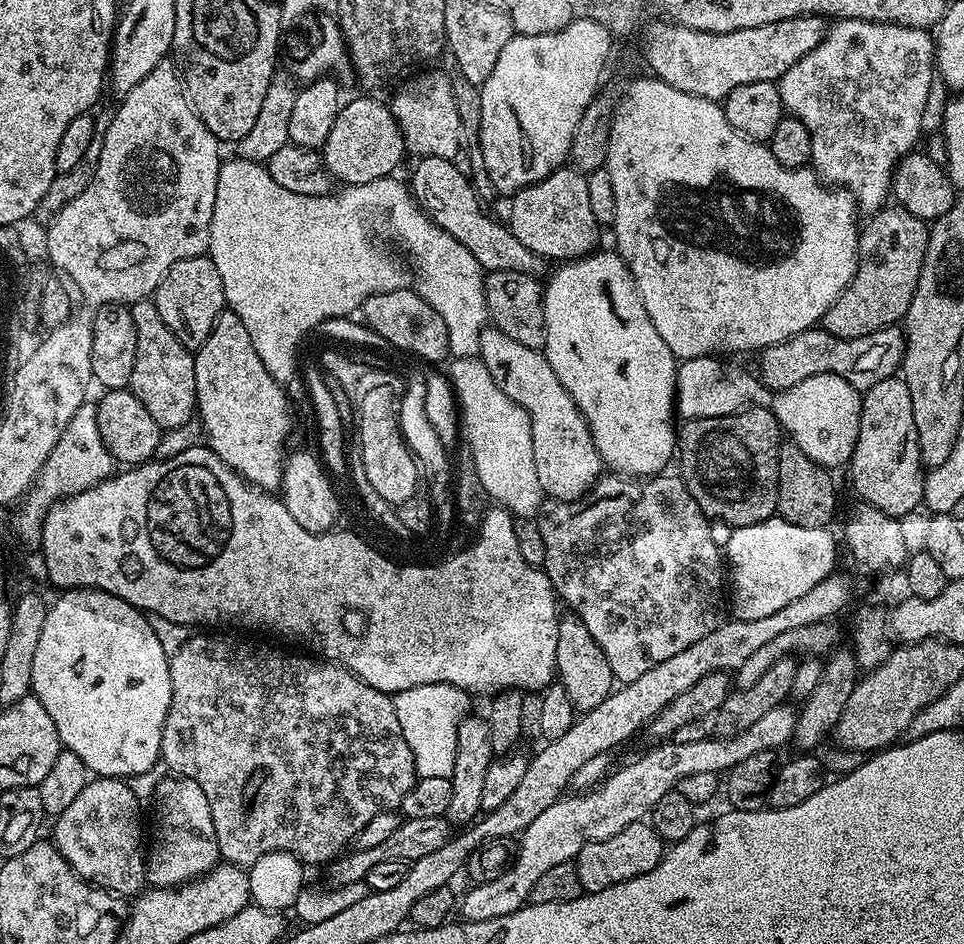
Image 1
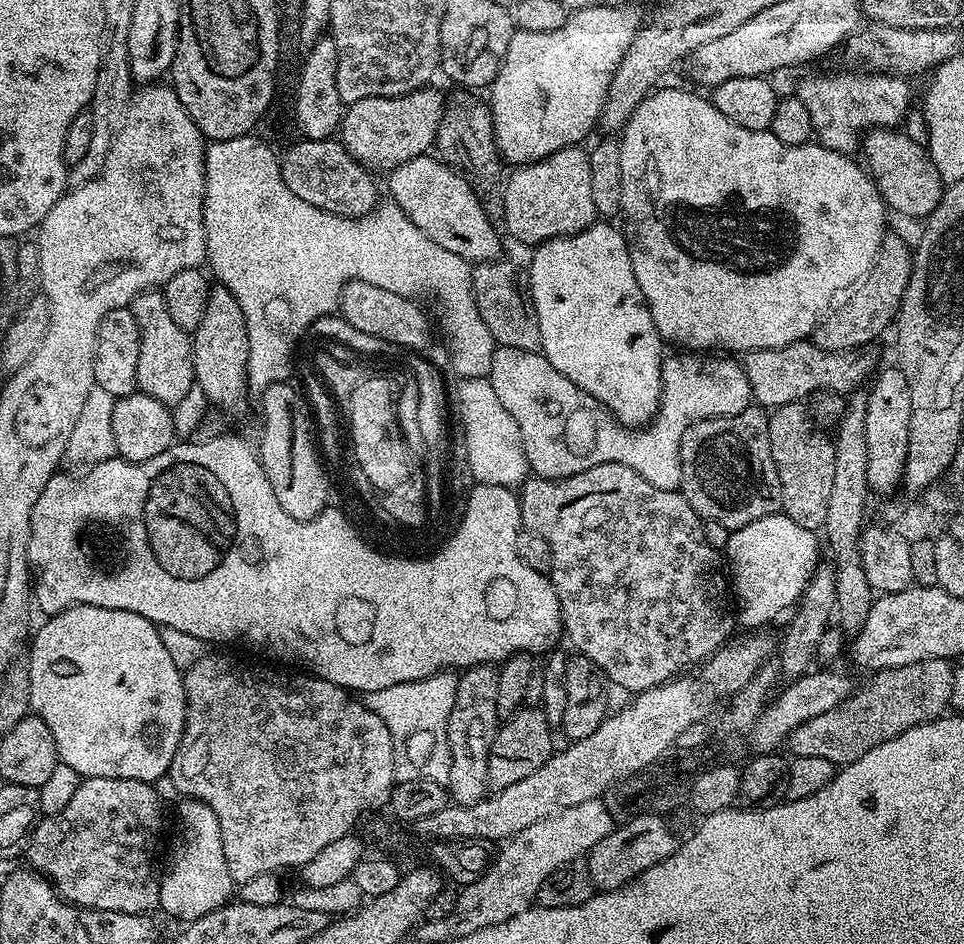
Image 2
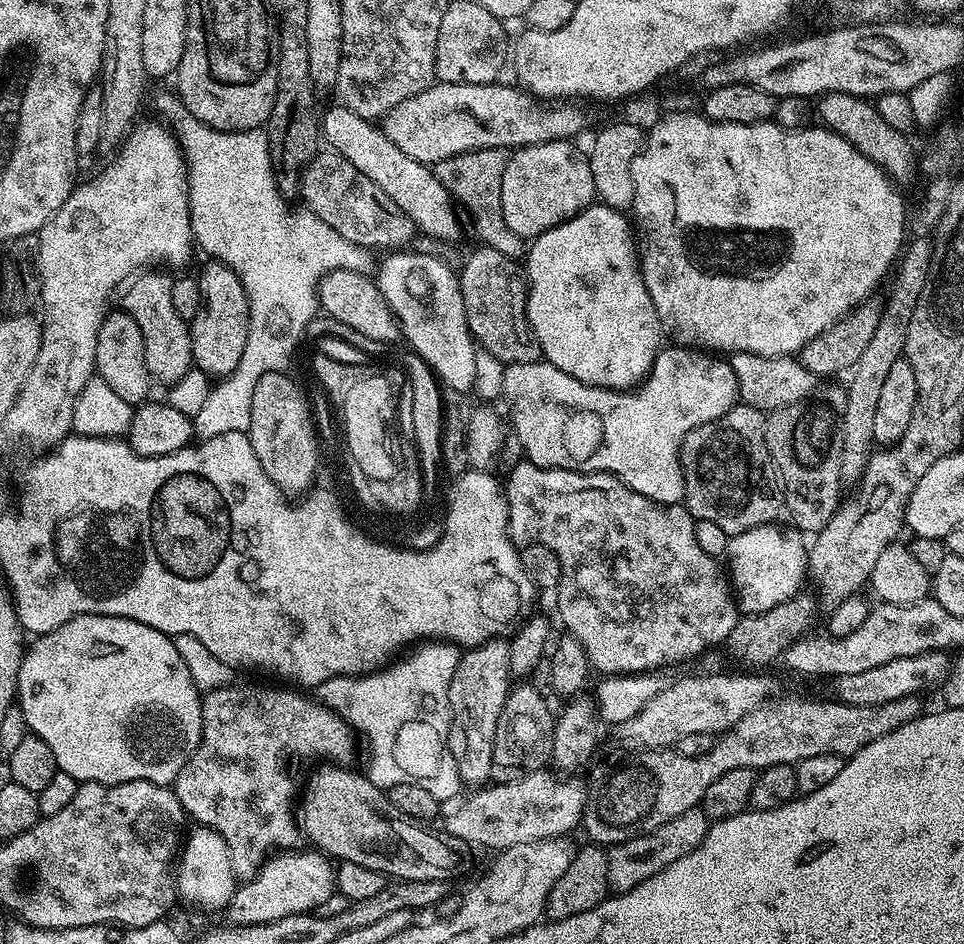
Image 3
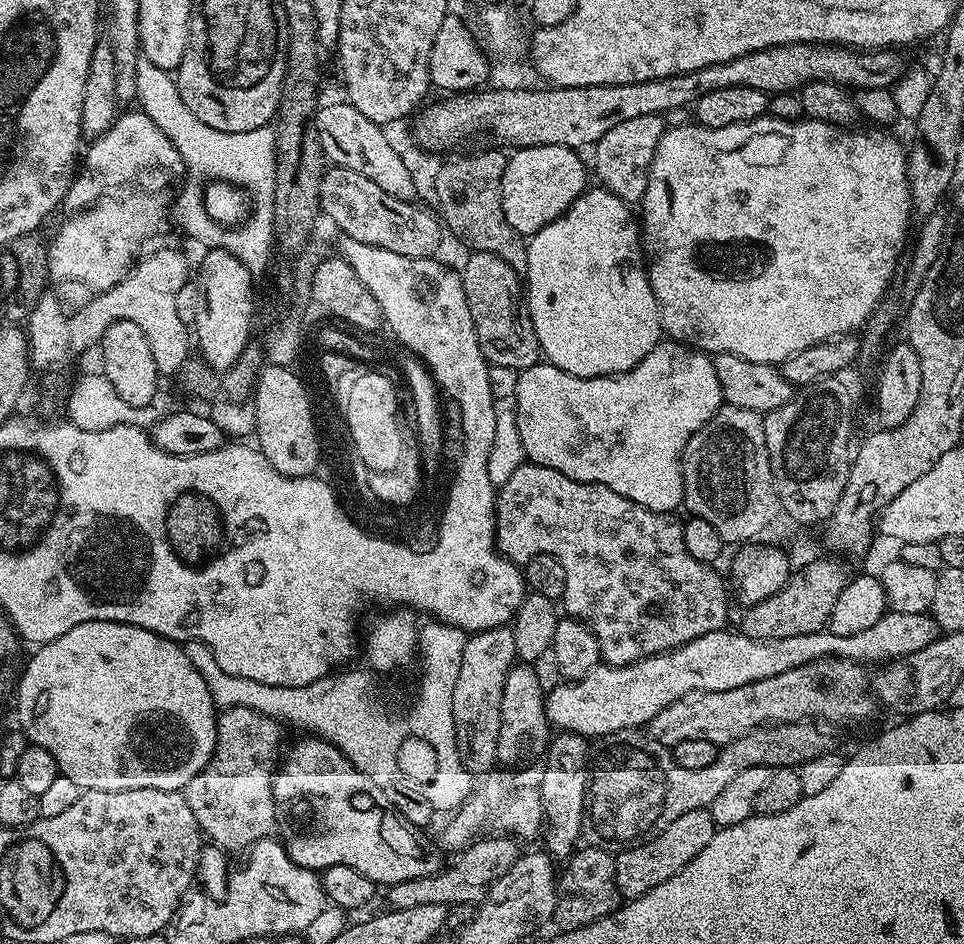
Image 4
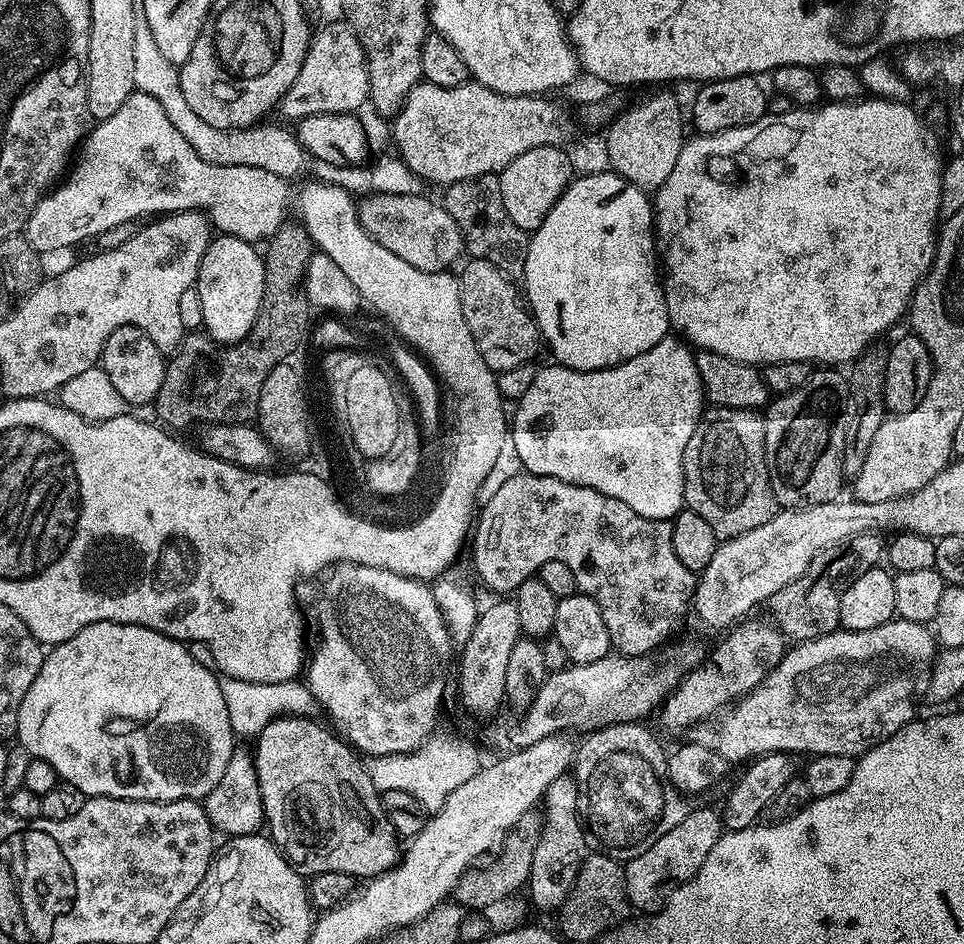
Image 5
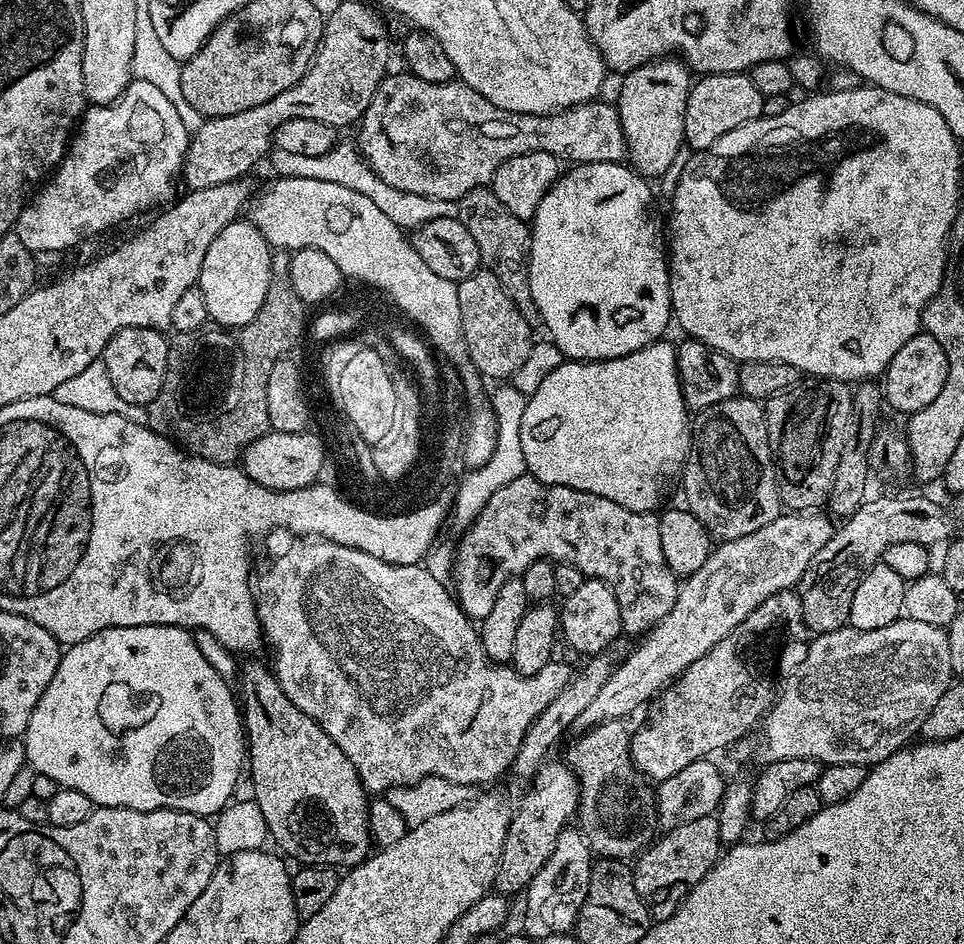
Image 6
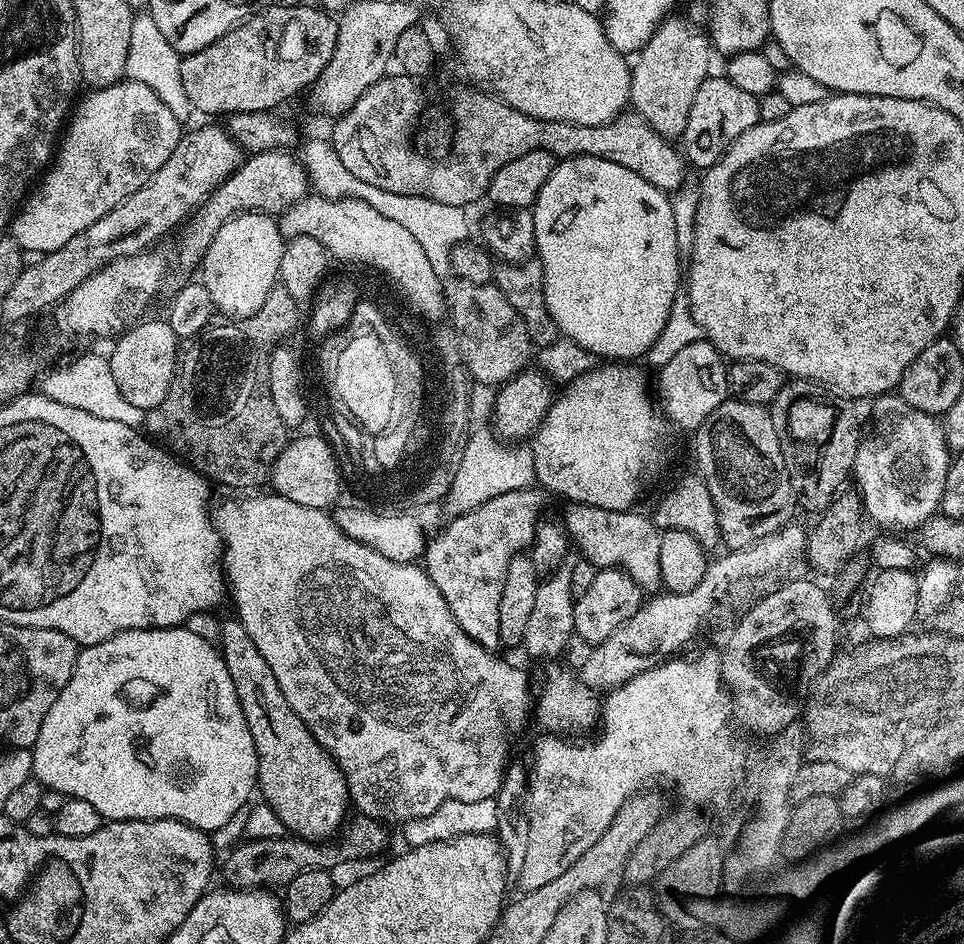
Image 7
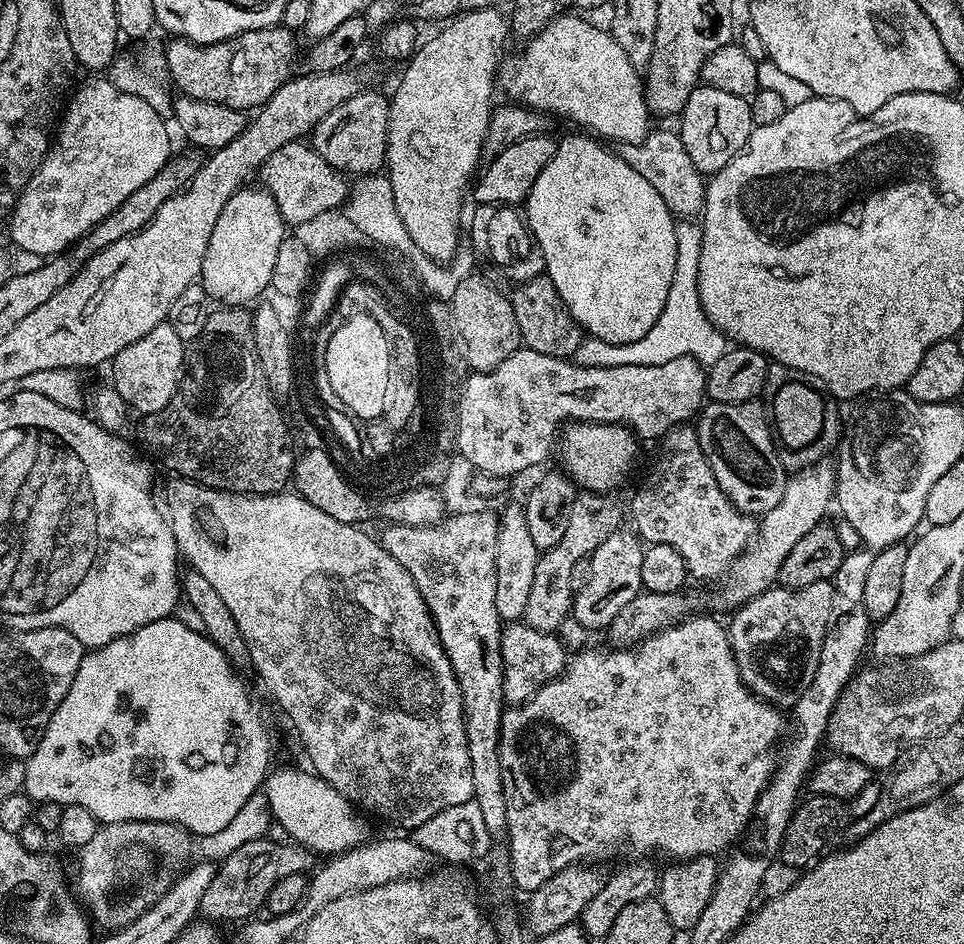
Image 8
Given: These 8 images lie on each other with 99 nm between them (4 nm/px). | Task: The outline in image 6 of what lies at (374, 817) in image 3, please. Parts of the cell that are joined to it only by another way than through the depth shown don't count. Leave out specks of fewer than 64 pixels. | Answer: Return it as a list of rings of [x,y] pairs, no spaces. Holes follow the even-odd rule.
[[[256,658],[245,660],[248,661],[245,664],[243,661],[238,668],[238,685],[240,684],[238,700],[242,705],[242,719],[246,733],[246,768],[249,773],[252,771],[252,792],[250,792],[250,796],[258,804],[259,809],[262,810],[269,837],[273,841],[276,839],[277,846],[275,845],[275,847],[285,857],[293,856],[294,859],[300,860],[296,862],[301,865],[326,864],[329,866],[341,866],[340,864],[344,864],[343,866],[355,866],[362,863],[368,859],[374,841],[372,832],[368,829],[370,796],[369,793],[365,792],[364,784],[358,778],[358,770],[354,770],[354,762],[350,762],[350,758],[346,758],[346,754],[342,754],[342,750],[338,750],[338,742],[334,742],[334,738],[330,738],[330,734],[326,734],[326,730],[322,730],[322,726],[318,726],[318,722],[314,722],[314,718],[310,718],[310,714],[302,714],[302,710],[298,710],[298,706],[294,706],[294,702],[290,702],[290,698],[286,698],[282,686],[276,681],[275,671],[269,665],[267,668],[266,665],[259,664]]]

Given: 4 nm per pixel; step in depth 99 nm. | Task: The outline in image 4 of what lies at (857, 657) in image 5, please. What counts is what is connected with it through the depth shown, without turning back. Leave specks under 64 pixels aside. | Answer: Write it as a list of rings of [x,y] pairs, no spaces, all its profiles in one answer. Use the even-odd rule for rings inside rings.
[[[839,656],[822,658],[814,662],[806,662],[806,666],[798,666],[794,670],[786,670],[774,678],[766,678],[762,682],[754,682],[746,686],[738,686],[734,690],[721,692],[694,692],[682,697],[678,702],[666,706],[646,725],[647,735],[665,746],[678,742],[686,742],[686,738],[706,738],[718,746],[723,746],[765,726],[787,726],[797,722],[821,722],[829,720],[832,724],[856,724],[864,720],[875,708],[877,701],[870,691],[870,676],[865,665],[854,660],[842,660]]]

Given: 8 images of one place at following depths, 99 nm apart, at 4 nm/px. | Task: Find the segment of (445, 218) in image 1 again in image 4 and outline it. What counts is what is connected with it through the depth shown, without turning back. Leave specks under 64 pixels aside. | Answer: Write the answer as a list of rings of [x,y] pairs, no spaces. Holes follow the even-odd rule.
[[[341,102],[341,104],[328,104],[325,108],[324,105],[317,107],[314,123],[318,142],[329,165],[354,170],[362,174],[362,178],[370,178],[370,182],[382,186],[386,194],[394,194],[394,198],[399,200],[411,201],[417,195],[405,163],[398,158],[397,151],[386,142],[381,125],[370,122],[370,118],[354,110],[352,104]]]

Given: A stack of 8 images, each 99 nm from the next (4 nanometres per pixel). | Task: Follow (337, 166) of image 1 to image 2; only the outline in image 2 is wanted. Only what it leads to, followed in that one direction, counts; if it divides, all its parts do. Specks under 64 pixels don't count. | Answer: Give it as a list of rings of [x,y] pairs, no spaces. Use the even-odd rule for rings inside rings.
[[[425,86],[407,96],[362,98],[347,105],[340,119],[338,139],[357,162],[369,170],[391,170],[425,155],[435,145],[446,109],[445,93]]]

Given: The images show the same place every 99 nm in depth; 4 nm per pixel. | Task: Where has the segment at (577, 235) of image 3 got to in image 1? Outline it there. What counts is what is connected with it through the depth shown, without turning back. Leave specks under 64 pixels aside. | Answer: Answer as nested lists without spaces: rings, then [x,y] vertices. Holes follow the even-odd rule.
[[[597,250],[591,255],[583,256],[577,260],[569,260],[561,263],[560,268],[552,277],[547,277],[546,283],[543,285],[544,293],[544,346],[543,353],[545,358],[550,362],[550,366],[554,370],[554,374],[558,374],[558,382],[562,382],[562,386],[570,394],[570,398],[574,400],[578,406],[578,410],[586,418],[589,430],[592,431],[594,438],[594,446],[600,455],[601,465],[605,469],[611,470],[613,473],[630,476],[633,478],[647,478],[665,471],[664,468],[668,464],[668,459],[673,459],[674,453],[678,448],[678,428],[672,425],[672,416],[674,417],[674,405],[676,402],[676,370],[678,361],[672,355],[670,346],[666,346],[666,342],[662,342],[662,337],[658,334],[658,330],[654,330],[654,322],[650,322],[650,314],[646,314],[646,306],[642,306],[642,298],[638,294],[638,286],[634,282],[634,278],[630,274],[630,270],[624,265],[624,259],[620,253],[615,250],[603,252]]]

